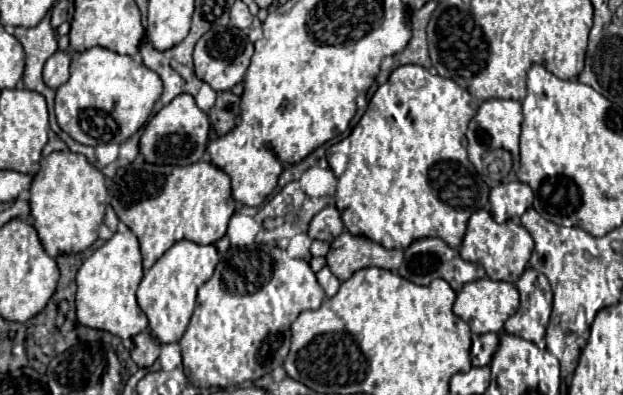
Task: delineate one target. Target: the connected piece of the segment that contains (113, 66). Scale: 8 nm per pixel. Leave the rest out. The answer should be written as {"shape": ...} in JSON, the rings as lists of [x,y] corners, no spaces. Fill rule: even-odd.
{"shape":[[[94,46],[74,54],[70,80],[56,90],[56,118],[60,128],[80,144],[122,144],[146,124],[160,96],[162,80],[154,70],[134,62],[130,56]]]}

